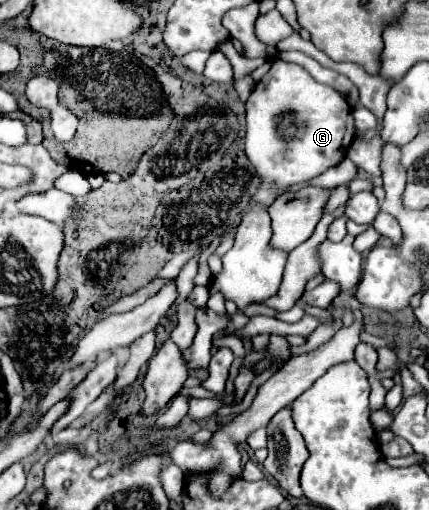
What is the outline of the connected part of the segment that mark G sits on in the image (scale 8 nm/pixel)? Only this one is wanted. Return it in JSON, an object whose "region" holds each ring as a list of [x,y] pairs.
{"region":[[[275,61],[247,99],[245,155],[263,179],[250,203],[269,206],[287,187],[305,183],[337,165],[353,133],[351,107],[333,87],[317,83],[297,63]]]}

